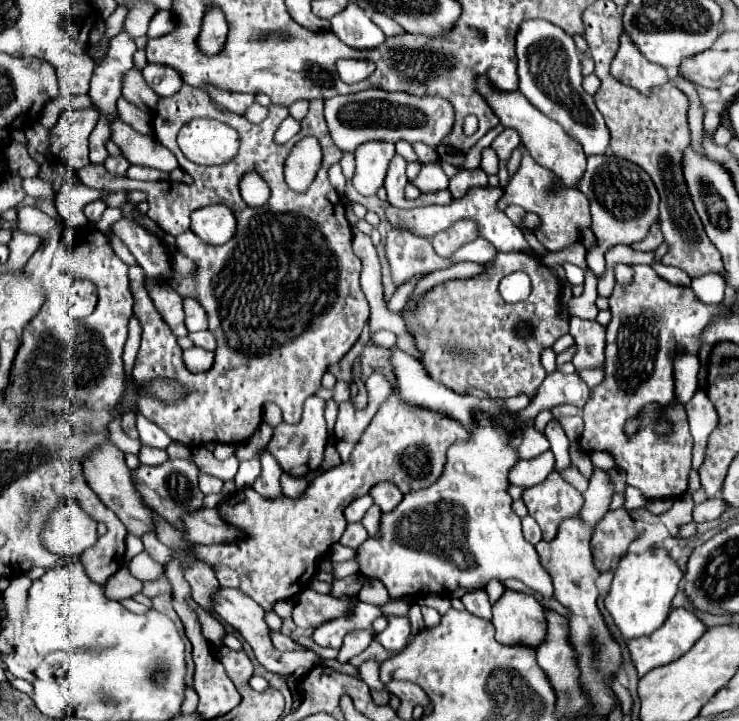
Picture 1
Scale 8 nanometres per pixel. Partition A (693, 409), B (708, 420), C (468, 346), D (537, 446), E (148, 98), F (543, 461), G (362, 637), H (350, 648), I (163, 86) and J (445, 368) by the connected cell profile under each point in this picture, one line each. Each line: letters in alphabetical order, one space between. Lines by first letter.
A B
C J
D
E
F
G H
I

